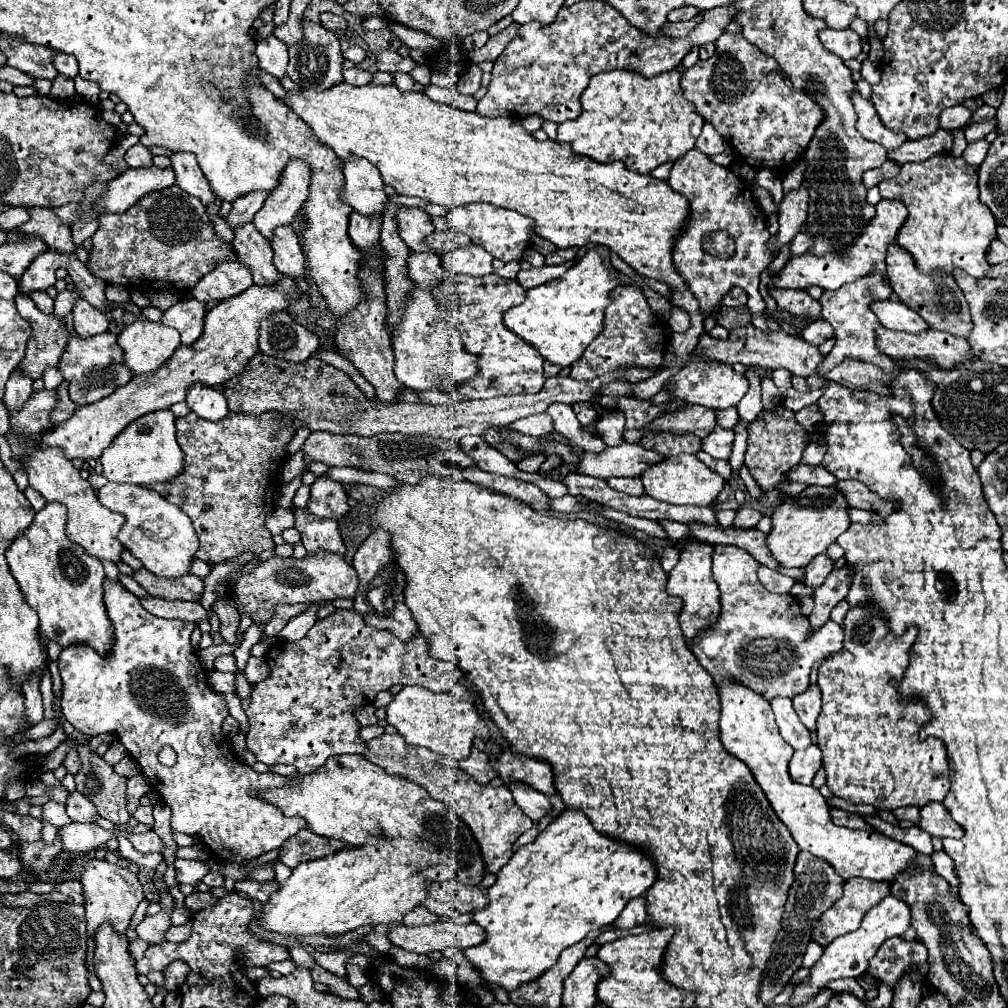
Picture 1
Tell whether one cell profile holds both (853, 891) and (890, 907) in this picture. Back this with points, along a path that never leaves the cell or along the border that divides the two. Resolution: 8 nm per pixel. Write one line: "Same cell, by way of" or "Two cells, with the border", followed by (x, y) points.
Two cells, with the border (823, 947), (826, 947), (830, 942), (844, 934), (858, 930), (868, 910), (872, 906), (879, 904), (886, 896), (891, 895)

